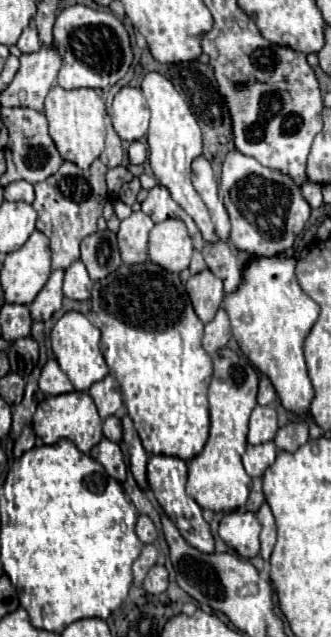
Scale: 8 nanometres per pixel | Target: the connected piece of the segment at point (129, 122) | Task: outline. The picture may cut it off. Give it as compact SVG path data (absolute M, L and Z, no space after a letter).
M125 86L113 98L109 108L113 128L121 140L137 142L147 134L149 128L149 108L141 94L141 88Z

